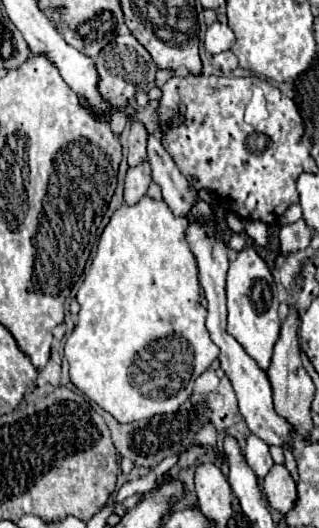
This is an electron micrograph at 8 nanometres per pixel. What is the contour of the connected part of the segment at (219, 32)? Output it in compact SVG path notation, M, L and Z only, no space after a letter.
M215 21L211 27L207 27L207 33L205 33L205 49L209 53L213 53L213 55L215 53L223 53L223 51L231 49L233 43L235 43L235 35L229 29L229 25Z

